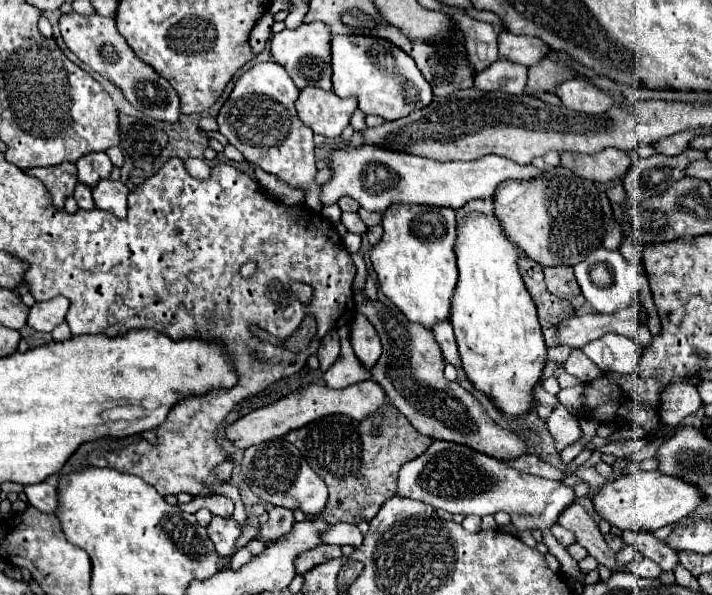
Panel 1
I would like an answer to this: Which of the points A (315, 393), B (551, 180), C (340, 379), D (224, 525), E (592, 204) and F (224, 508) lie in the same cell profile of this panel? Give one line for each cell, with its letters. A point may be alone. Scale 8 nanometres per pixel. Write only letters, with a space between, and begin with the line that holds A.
A
B E
C
D
F

